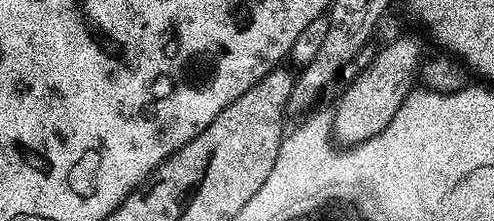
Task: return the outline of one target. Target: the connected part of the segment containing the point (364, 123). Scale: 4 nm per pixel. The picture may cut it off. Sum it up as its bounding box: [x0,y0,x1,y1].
[330,37,421,147]

